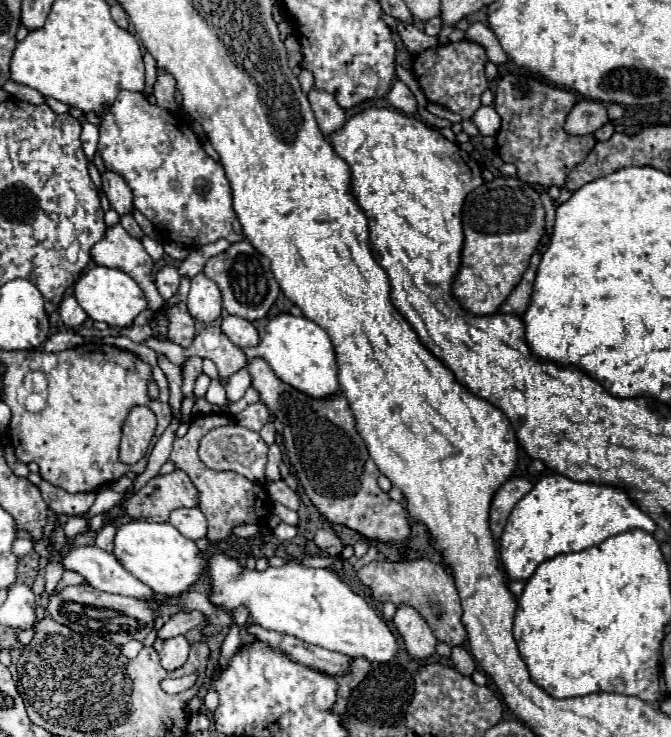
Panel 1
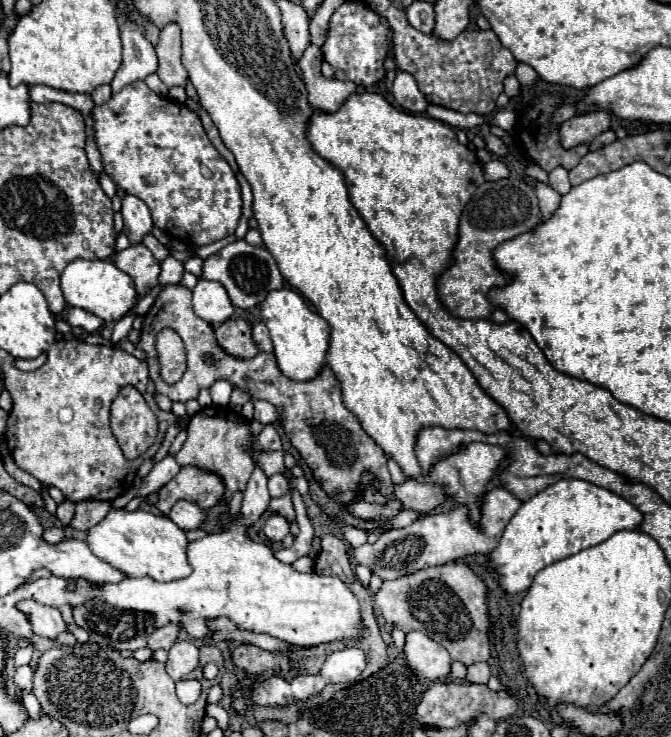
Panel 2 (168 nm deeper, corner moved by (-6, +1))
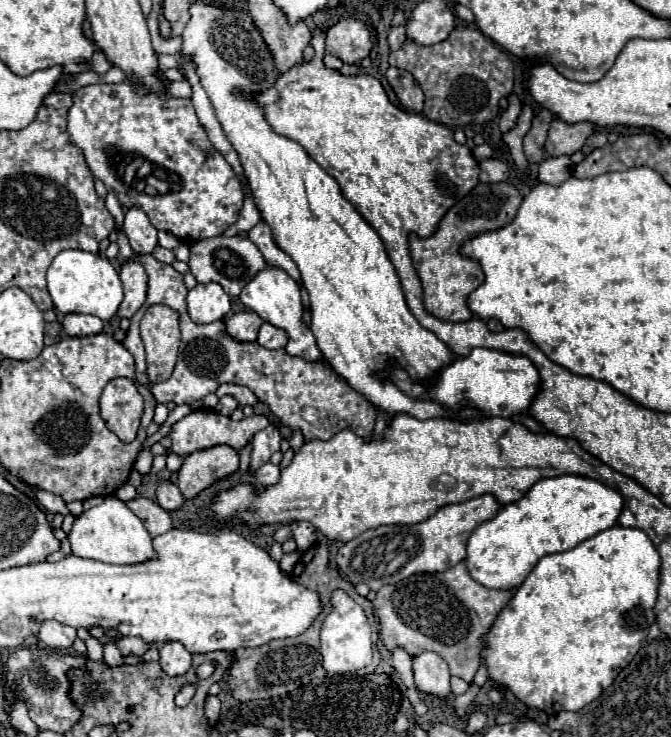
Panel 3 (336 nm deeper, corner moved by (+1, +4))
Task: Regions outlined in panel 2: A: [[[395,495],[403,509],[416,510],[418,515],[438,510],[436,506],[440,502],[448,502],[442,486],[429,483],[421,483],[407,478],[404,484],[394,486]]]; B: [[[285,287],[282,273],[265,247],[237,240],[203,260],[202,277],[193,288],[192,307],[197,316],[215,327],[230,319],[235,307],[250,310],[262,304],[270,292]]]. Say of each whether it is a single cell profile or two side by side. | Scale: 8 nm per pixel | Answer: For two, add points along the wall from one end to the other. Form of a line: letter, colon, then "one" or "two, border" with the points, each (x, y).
A: one
B: two, border (201, 278), (204, 277), (217, 281), (225, 289), (234, 307)

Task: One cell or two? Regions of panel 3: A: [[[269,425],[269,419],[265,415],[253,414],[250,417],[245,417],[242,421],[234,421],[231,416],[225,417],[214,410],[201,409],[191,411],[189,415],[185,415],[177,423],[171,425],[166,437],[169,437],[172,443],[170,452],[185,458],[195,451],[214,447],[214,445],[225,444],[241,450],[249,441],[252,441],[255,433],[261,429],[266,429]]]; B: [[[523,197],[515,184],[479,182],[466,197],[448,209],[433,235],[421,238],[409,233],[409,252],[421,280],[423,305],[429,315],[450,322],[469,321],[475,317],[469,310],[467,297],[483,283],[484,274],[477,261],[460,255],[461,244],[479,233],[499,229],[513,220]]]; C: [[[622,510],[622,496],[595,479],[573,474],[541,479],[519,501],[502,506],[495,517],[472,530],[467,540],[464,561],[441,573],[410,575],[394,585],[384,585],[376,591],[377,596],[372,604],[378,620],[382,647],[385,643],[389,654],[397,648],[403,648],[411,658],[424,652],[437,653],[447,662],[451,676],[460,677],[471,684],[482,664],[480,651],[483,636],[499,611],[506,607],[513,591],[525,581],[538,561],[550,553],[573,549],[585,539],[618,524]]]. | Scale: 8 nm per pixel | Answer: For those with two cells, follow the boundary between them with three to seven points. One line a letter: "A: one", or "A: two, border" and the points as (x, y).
A: one
B: one
C: two, border (464, 561), (467, 571), (482, 584), (491, 588), (509, 588), (512, 591)

